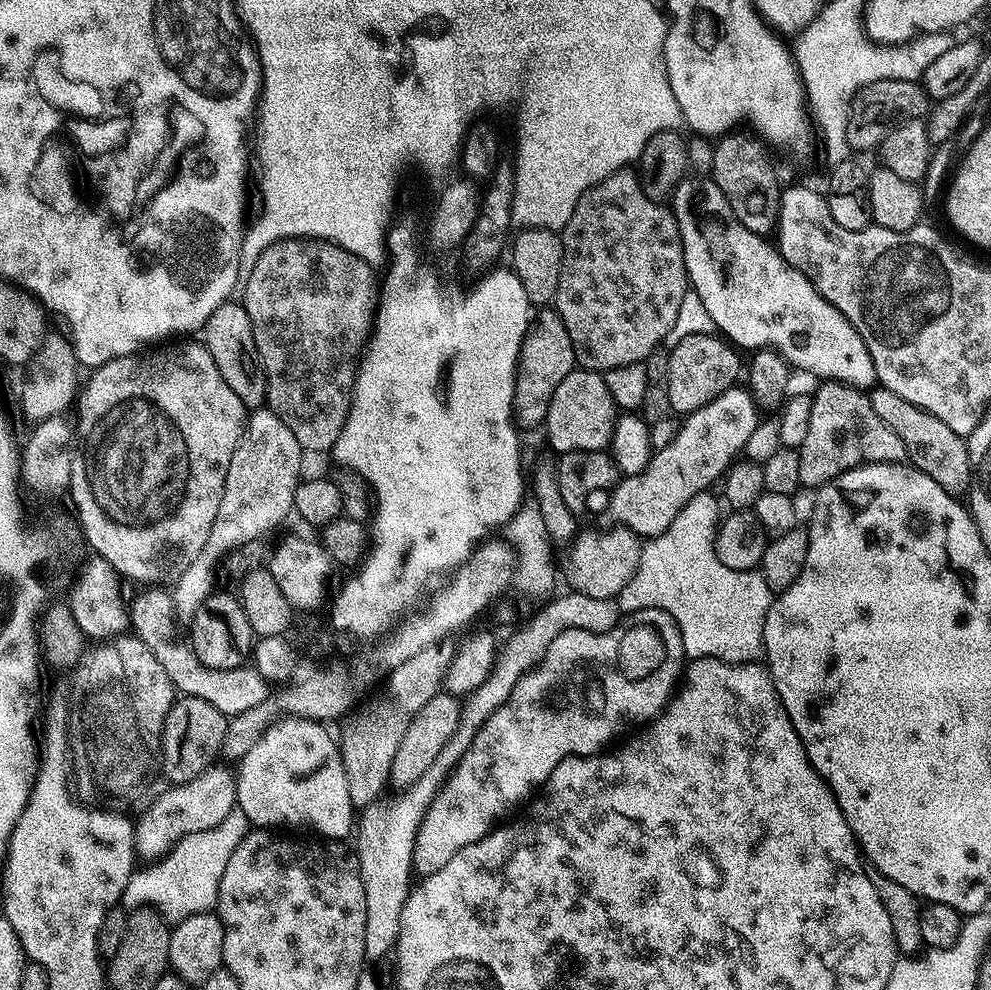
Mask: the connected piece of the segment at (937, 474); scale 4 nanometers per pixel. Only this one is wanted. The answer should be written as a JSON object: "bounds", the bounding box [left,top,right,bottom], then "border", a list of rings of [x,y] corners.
{"bounds":[867,387,972,493],"border":[[[873,387],[867,393],[867,398],[870,406],[874,406],[874,414],[878,414],[878,418],[882,418],[882,422],[886,422],[886,426],[890,426],[890,430],[894,430],[894,434],[898,434],[902,442],[906,442],[908,460],[913,468],[922,470],[930,478],[934,478],[934,482],[938,482],[938,486],[942,486],[948,492],[967,493],[968,485],[972,483],[972,471],[965,437],[954,434],[954,430],[950,430],[950,426],[946,426],[942,418],[934,418],[934,414],[914,406],[914,402],[898,398],[898,394],[894,394],[894,390],[889,388]]]}

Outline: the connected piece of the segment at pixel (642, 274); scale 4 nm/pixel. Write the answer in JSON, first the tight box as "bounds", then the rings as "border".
{"bounds":[554,170,690,374],"border":[[[621,170],[610,174],[602,182],[595,184],[593,188],[588,188],[578,198],[578,206],[574,206],[574,214],[570,222],[562,230],[562,239],[564,242],[564,253],[562,254],[562,274],[558,278],[558,290],[554,307],[557,314],[562,318],[566,330],[570,334],[570,342],[576,351],[576,362],[579,367],[588,368],[592,372],[601,374],[614,370],[614,366],[630,366],[638,364],[648,359],[650,353],[655,348],[663,345],[666,334],[674,325],[674,320],[681,309],[682,298],[690,289],[688,282],[688,271],[684,265],[684,243],[678,230],[676,216],[672,213],[671,207],[667,203],[659,200],[651,200],[642,190],[640,177],[635,171]]]}

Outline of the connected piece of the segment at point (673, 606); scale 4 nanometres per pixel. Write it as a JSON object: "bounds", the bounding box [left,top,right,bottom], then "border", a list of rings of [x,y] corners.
{"bounds":[618,492,774,664],"border":[[[699,492],[686,502],[686,506],[682,506],[682,510],[678,510],[678,518],[670,522],[665,532],[651,537],[641,547],[638,570],[634,570],[634,578],[630,578],[620,591],[618,601],[619,604],[628,604],[628,613],[647,608],[670,613],[682,634],[684,655],[689,661],[714,658],[727,664],[750,664],[764,656],[764,623],[774,594],[758,570],[730,570],[730,566],[722,566],[722,562],[718,562],[714,542],[722,511],[721,501],[717,500],[708,492]]]}

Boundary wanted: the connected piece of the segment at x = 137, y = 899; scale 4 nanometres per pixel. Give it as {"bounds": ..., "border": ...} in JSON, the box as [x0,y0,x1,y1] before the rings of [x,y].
{"bounds":[121,809,250,924],"border":[[[233,809],[218,826],[187,835],[152,866],[133,871],[121,896],[121,905],[128,910],[145,906],[157,907],[164,919],[177,924],[196,913],[211,911],[217,902],[222,873],[242,838],[250,831],[248,819],[240,809]]]}

